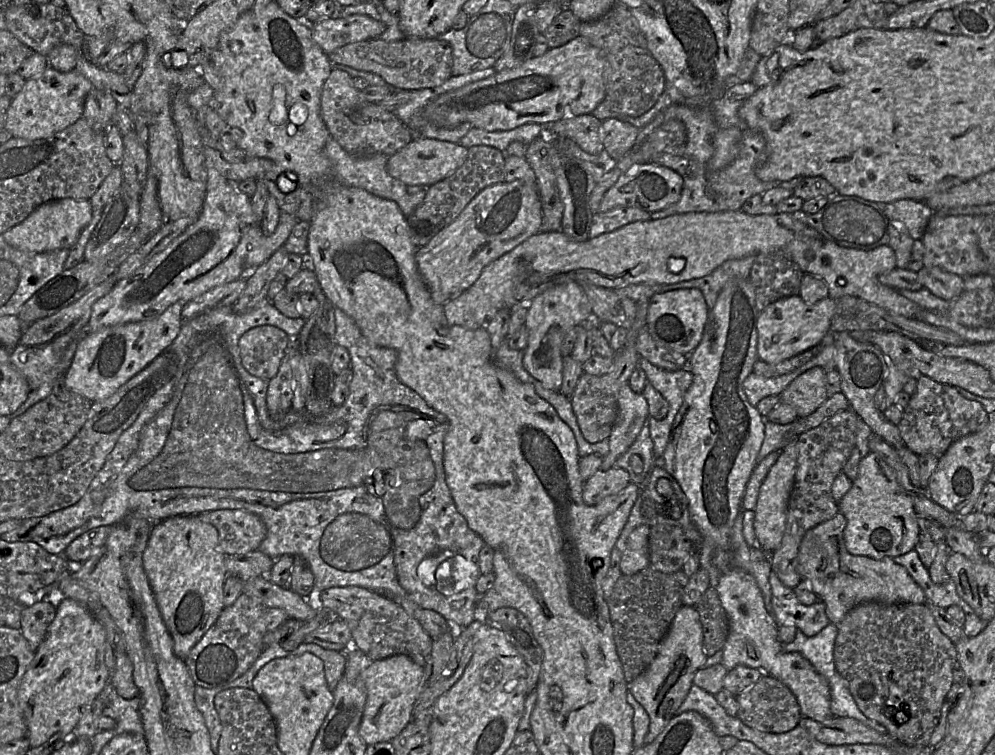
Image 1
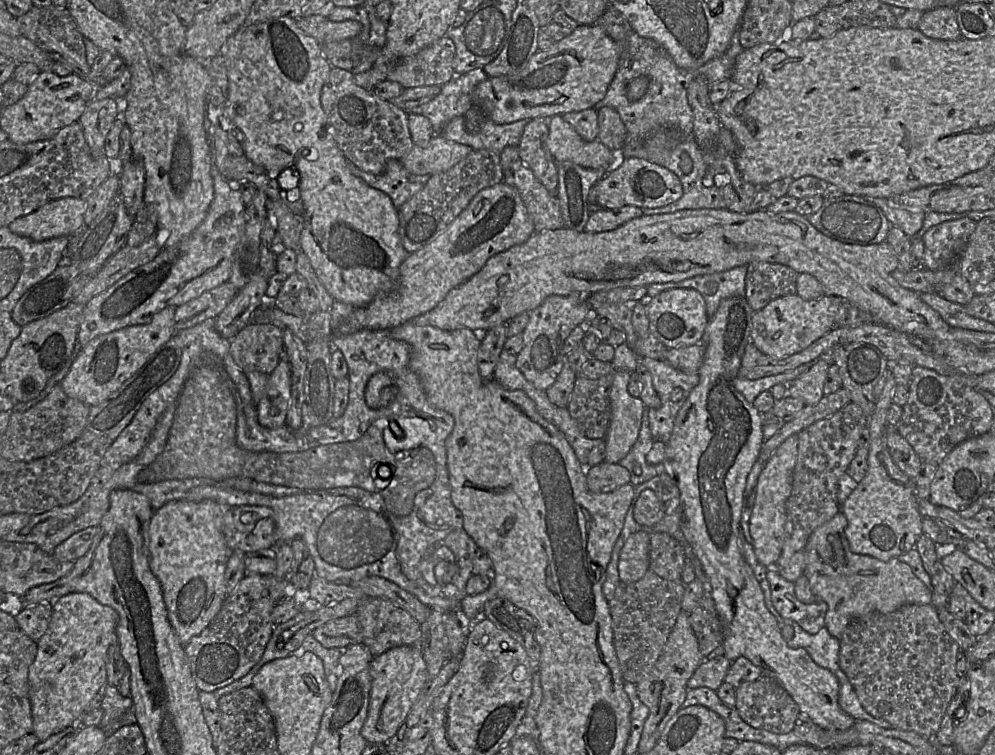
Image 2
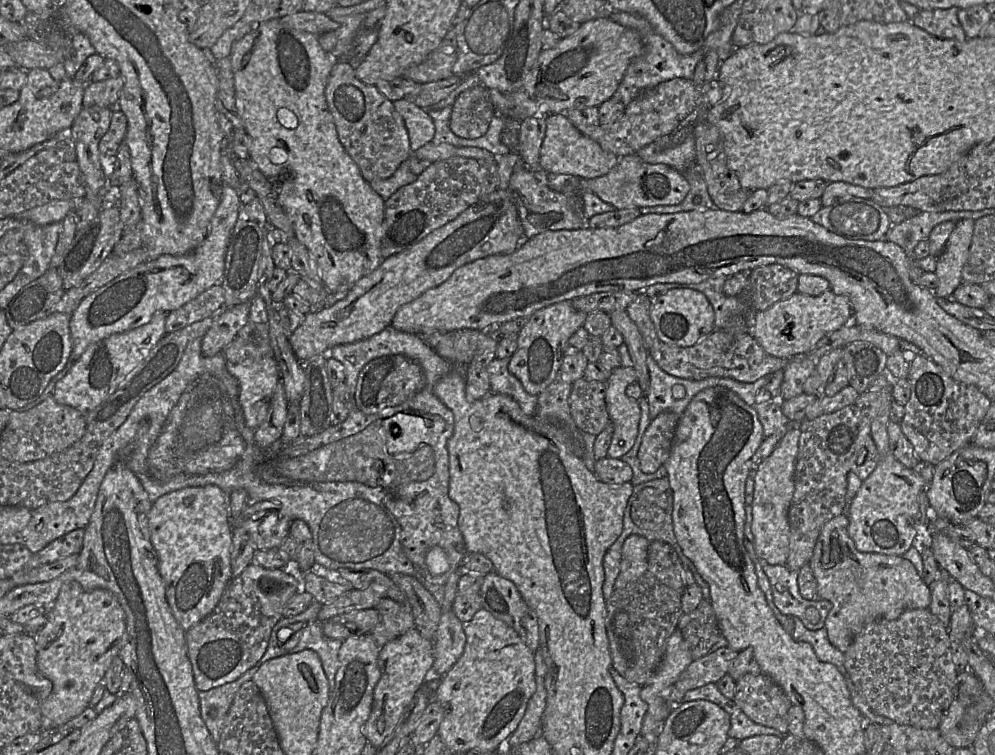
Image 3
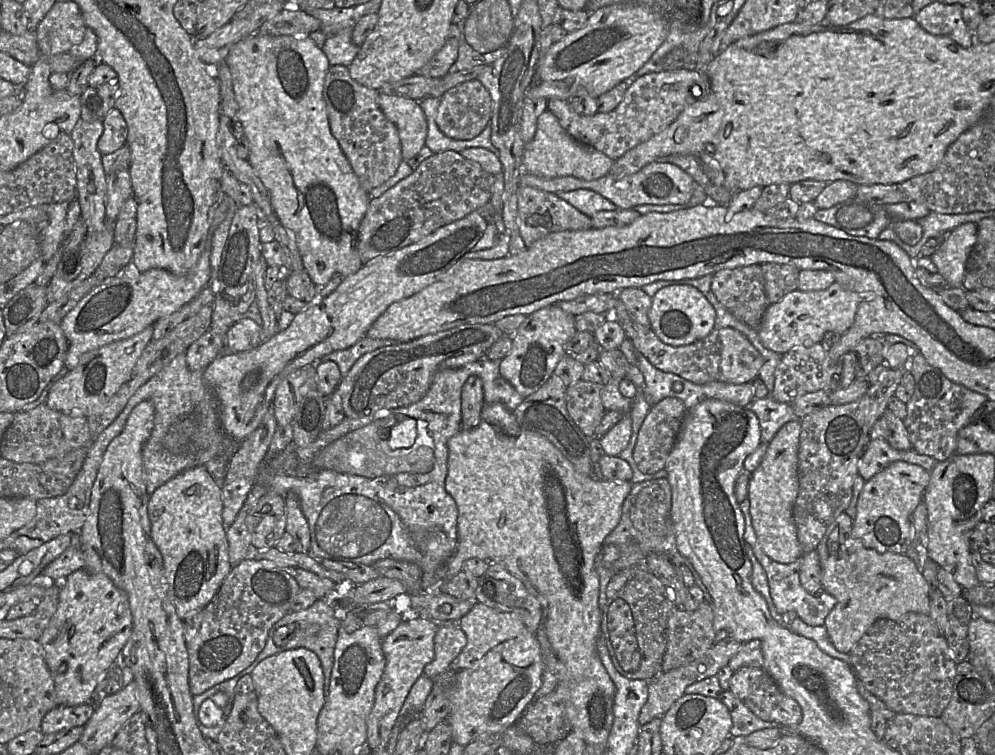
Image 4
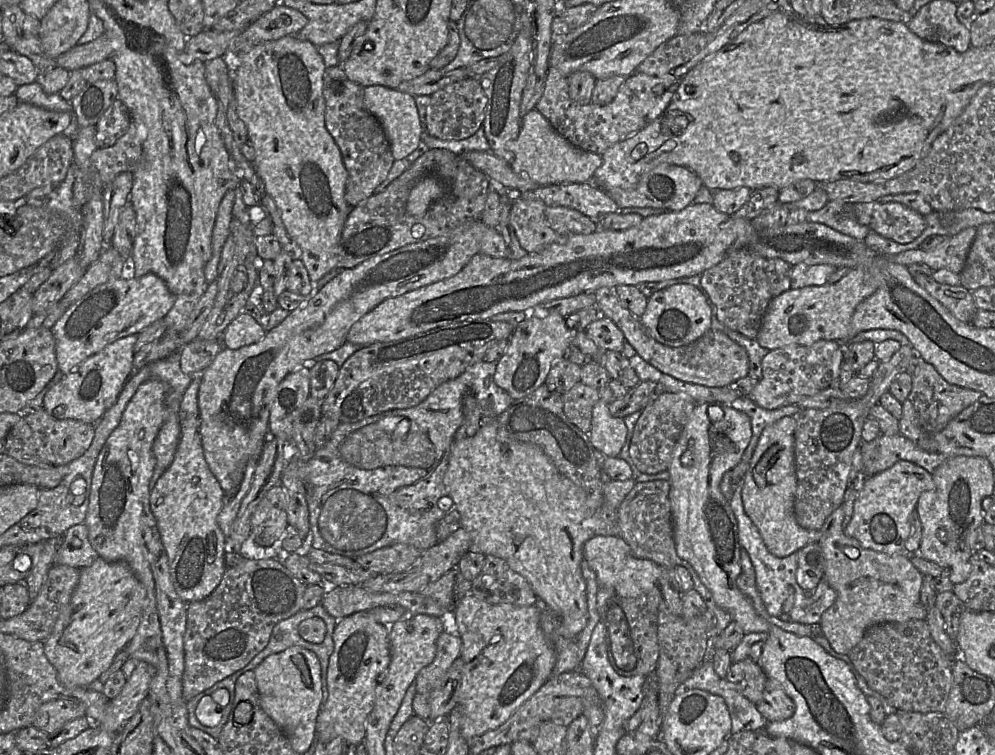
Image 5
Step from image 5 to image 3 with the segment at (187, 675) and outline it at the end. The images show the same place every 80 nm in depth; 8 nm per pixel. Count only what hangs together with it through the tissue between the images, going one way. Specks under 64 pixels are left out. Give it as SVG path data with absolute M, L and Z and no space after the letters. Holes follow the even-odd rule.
M250 563L238 577L232 578L214 610L185 632L188 657L197 690L207 691L233 682L253 667L265 653L272 628L283 617L287 602L299 589L300 577L287 568L268 569Z

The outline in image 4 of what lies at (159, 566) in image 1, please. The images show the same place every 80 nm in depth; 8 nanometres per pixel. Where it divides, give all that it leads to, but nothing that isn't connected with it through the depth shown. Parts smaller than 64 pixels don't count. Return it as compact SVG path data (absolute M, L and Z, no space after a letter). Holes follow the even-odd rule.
M204 465L179 473L158 487L149 498L152 538L163 558L170 598L182 620L214 598L233 567L222 512L222 485Z

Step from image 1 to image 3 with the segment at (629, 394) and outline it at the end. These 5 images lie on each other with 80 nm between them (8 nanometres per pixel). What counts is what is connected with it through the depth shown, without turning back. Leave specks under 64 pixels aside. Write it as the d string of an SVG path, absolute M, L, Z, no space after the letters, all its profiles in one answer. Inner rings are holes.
M619 367L607 380L605 402L613 434L607 450L610 458L621 458L633 446L638 433L641 410L638 400L626 395L629 384L637 382L635 369Z

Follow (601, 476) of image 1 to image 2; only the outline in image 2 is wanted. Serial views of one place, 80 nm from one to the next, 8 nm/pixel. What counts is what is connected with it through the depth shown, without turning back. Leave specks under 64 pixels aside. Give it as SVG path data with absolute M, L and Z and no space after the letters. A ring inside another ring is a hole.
M605 461L586 468L586 483L591 492L608 493L629 483L630 473L619 463Z

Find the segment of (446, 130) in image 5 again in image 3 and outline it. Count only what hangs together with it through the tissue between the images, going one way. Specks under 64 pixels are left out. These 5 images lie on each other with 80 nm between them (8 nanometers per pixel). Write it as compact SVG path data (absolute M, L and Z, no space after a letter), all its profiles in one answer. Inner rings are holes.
M482 84L462 92L451 107L449 127L461 138L482 137L495 115L489 90Z

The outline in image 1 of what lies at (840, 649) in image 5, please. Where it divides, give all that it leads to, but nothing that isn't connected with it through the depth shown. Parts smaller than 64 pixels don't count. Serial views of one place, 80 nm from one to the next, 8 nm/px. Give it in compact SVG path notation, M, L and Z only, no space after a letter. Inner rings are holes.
M837 513L832 519L810 529L800 543L797 558L797 570L802 580L809 584L818 600L825 604L830 623L837 626L852 608L868 601L886 605L927 602L923 589L906 568L894 562L891 557L875 560L850 554L843 537L846 524L846 518Z

